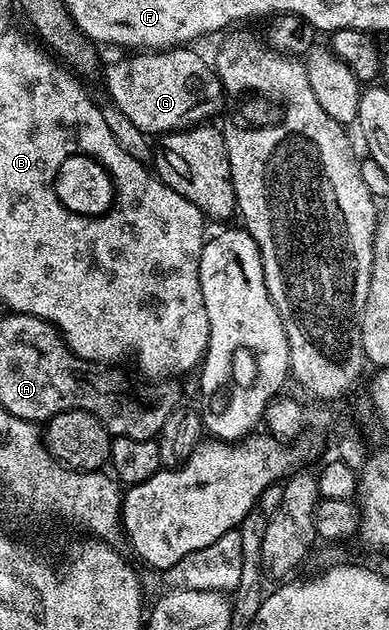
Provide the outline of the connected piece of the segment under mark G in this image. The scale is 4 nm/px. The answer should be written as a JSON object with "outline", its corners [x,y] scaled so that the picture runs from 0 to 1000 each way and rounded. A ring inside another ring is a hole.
{"outline":[[[440,76],[393,83],[360,83],[293,97],[265,110],[262,122],[278,143],[275,154],[306,171],[319,184],[347,197],[378,216],[406,216],[440,206],[476,206],[491,200],[527,195],[550,179],[576,168],[571,130],[553,106],[519,92],[488,92],[478,98],[481,81],[468,76]]]}

